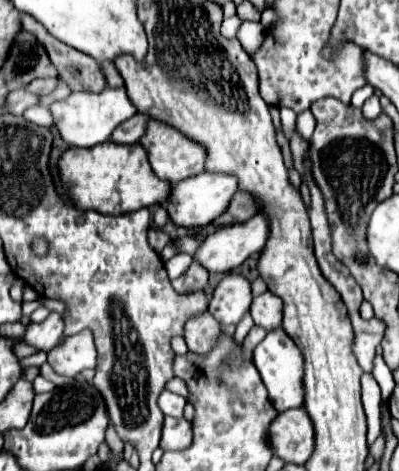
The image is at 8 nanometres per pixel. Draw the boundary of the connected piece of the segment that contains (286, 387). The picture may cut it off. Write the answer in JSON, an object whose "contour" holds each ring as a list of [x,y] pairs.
{"contour":[[[283,328],[269,332],[263,342],[257,344],[257,348],[253,350],[253,360],[263,378],[263,384],[267,386],[269,400],[277,412],[303,406],[303,356]]]}

